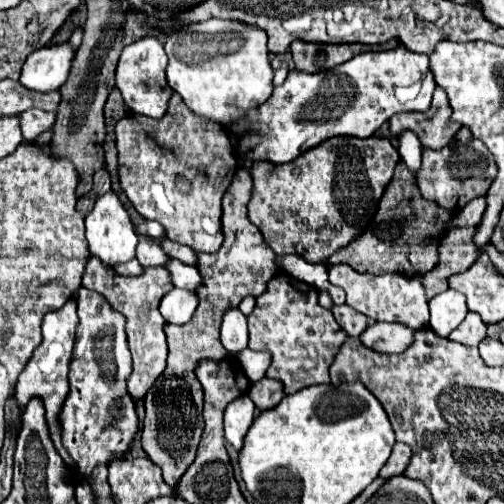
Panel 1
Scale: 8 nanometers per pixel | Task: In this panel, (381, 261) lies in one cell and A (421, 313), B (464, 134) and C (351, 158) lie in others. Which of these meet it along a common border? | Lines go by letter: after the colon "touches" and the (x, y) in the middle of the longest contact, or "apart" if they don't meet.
A: touches (372, 275)
B: touches (429, 200)
C: touches (374, 211)

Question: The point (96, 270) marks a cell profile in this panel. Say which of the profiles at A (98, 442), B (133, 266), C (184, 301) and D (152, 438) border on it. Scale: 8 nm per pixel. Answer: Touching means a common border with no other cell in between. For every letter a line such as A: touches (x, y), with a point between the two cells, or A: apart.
A: touches (125, 331)
B: touches (128, 276)
C: touches (158, 306)
D: touches (165, 362)

